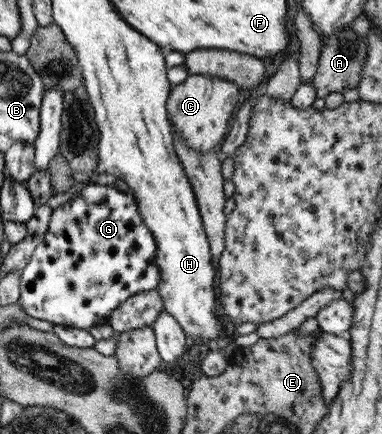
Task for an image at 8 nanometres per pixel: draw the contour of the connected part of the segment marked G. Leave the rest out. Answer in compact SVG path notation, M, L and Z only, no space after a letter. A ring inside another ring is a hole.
M92 180L72 198L52 210L43 240L36 245L20 271L17 304L27 316L34 319L88 330L105 323L112 311L132 294L157 289L159 271L154 263L156 248L152 234L143 224L132 193Z

